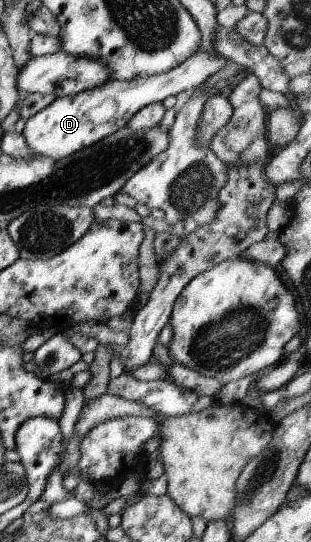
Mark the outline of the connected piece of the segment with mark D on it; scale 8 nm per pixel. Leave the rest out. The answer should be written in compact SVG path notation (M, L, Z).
M196 51L165 73L136 77L129 81L108 80L76 95L55 97L48 106L25 120L20 134L34 156L63 159L126 127L130 117L147 104L160 103L166 96L198 88L208 76L218 72L225 64L226 59L216 52Z

